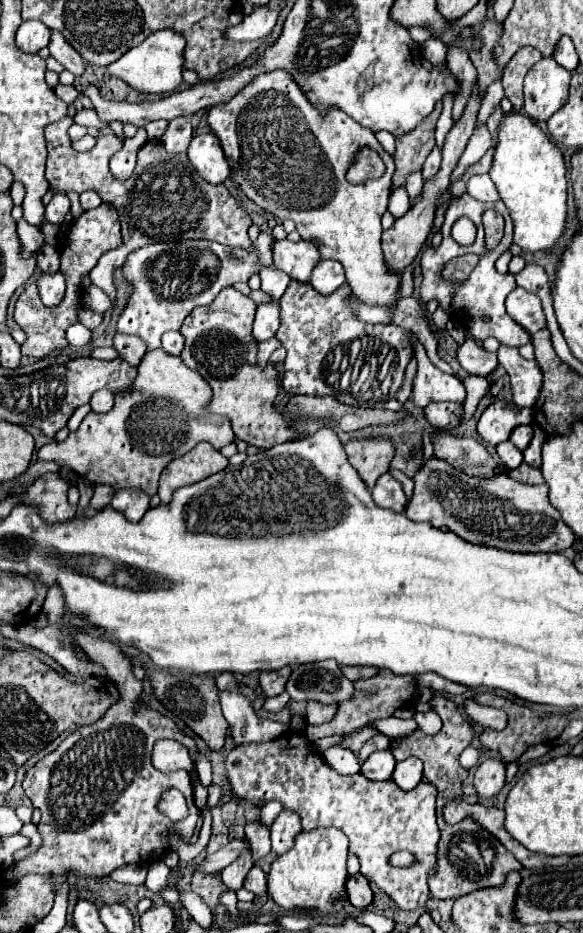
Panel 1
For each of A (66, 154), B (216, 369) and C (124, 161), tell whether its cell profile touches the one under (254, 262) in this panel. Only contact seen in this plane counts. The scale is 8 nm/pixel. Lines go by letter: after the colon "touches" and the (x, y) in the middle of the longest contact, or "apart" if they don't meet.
A: touches (185, 239)
B: touches (203, 306)
C: apart

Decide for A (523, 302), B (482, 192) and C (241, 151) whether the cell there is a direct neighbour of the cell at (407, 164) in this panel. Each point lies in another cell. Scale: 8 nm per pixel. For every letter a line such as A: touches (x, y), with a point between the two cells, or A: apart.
A: apart
B: apart
C: touches (394, 171)

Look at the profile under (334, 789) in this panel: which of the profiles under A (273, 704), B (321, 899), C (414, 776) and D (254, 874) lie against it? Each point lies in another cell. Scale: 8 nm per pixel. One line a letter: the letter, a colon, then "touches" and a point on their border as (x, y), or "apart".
A: apart
B: touches (332, 827)
C: touches (404, 789)
D: apart

